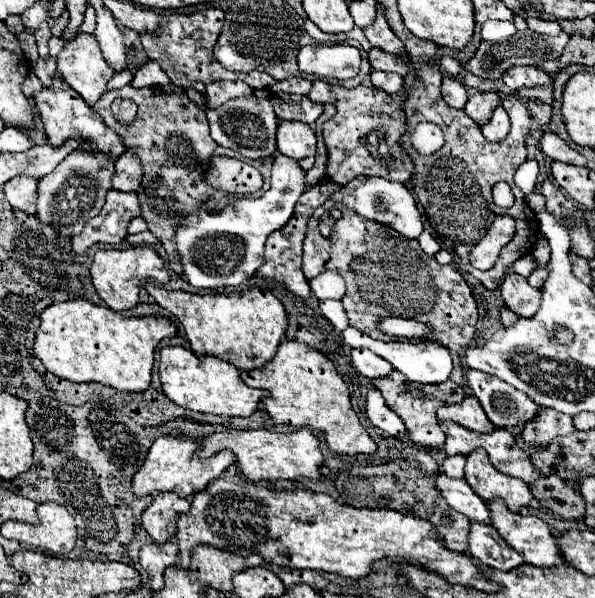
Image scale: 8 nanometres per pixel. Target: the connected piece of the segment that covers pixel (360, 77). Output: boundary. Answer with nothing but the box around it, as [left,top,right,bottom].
[336,49,372,89]

